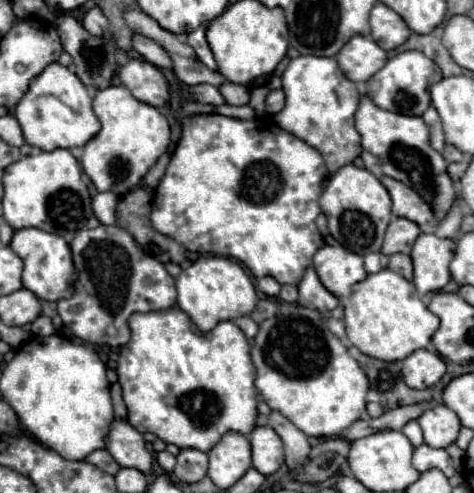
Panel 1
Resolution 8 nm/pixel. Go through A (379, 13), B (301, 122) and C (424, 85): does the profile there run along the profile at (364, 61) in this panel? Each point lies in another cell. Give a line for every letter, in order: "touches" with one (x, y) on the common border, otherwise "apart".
A: touches (378, 44)
B: touches (344, 74)
C: touches (377, 71)

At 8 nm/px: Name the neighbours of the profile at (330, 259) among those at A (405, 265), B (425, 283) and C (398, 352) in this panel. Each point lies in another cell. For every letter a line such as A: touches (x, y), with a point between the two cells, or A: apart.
A: apart
B: apart
C: touches (355, 285)

